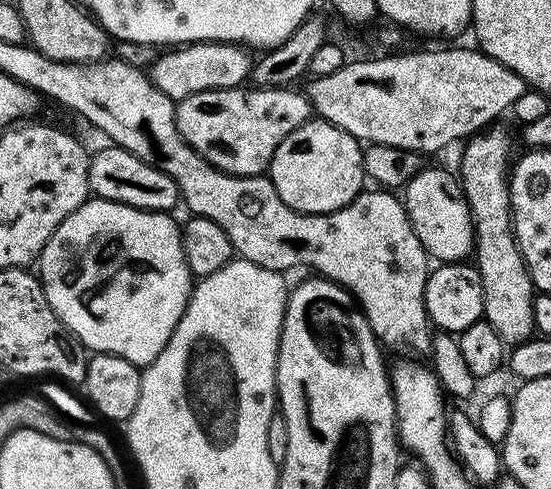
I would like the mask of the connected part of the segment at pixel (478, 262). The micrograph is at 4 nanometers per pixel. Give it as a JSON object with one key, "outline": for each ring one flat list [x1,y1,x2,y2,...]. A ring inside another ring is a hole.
{"outline":[[483,129,464,143,464,146,466,146,465,151,461,154,459,181,461,193,473,217,475,265,477,271,481,273,481,283,483,284,483,304,485,305,483,318,498,333,504,345,512,348,518,346,520,342,526,342,529,338,534,337,533,299,535,297,535,287,529,275,527,264,521,255,517,237,513,234,513,209,509,199,509,180,507,177,511,170,509,134,505,130,495,129]]}

